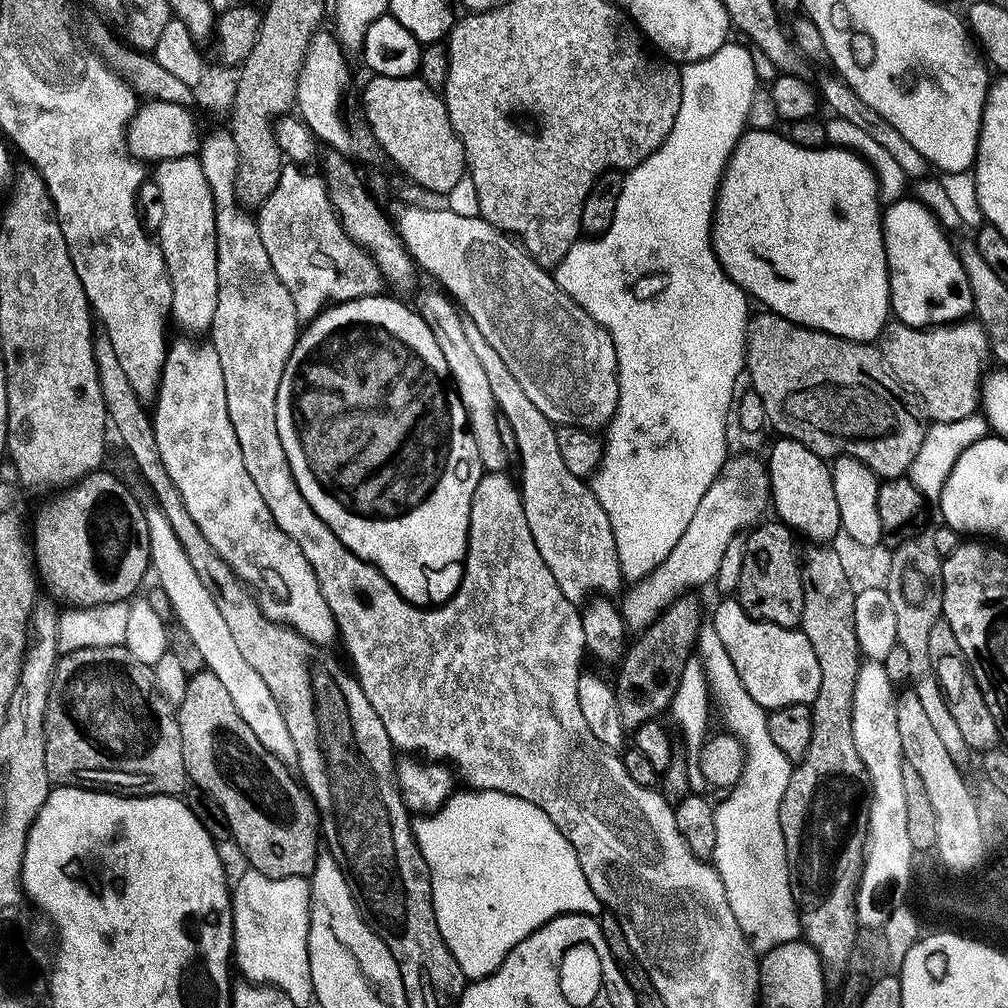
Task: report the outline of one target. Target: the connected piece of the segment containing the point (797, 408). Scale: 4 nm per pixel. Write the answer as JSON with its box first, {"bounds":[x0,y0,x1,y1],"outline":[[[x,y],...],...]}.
{"bounds":[746,310,925,478],"outline":[[[760,310],[746,324],[746,376],[752,379],[751,391],[756,392],[758,398],[762,398],[762,406],[766,406],[768,424],[776,427],[781,437],[801,440],[819,456],[853,456],[877,477],[895,478],[907,473],[922,444],[925,421],[918,412],[916,417],[915,410],[904,405],[910,400],[910,393],[892,377],[875,343],[819,332],[817,328],[790,322],[777,312]]]}

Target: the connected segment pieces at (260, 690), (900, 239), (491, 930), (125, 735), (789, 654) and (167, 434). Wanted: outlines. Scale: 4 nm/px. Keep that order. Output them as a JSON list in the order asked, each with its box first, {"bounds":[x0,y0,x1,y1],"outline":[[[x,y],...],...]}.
[{"bounds":[144,506,296,766],"outline":[[[152,506],[145,511],[144,517],[148,523],[148,537],[150,538],[150,568],[156,572],[155,583],[165,592],[166,598],[172,607],[172,615],[175,621],[179,621],[184,627],[184,632],[188,635],[195,653],[203,667],[226,686],[226,694],[234,701],[234,706],[238,710],[238,715],[246,721],[246,726],[254,730],[258,742],[274,754],[286,765],[292,766],[296,762],[296,751],[294,741],[290,739],[290,730],[286,730],[286,718],[282,718],[282,710],[278,702],[274,702],[274,694],[266,687],[266,681],[258,675],[258,670],[246,662],[246,657],[238,650],[231,636],[226,622],[222,618],[222,610],[214,602],[210,590],[202,586],[202,578],[194,574],[194,566],[190,566],[190,558],[182,550],[182,542],[174,538],[173,521],[169,517],[163,516],[159,508]]]},{"bounds":[882,198,972,328],"outline":[[[905,198],[883,209],[882,223],[891,315],[915,328],[965,319],[972,312],[970,282],[966,282],[957,249],[940,229],[935,214],[922,201]]]},{"bounds":[412,790,602,981],"outline":[[[494,790],[463,791],[453,791],[436,812],[417,815],[412,820],[412,832],[432,879],[432,905],[438,930],[464,977],[474,981],[498,970],[518,942],[555,916],[579,914],[596,918],[601,915],[602,905],[590,890],[586,874],[582,874],[574,846],[534,802]]]},{"bounds":[44,646,190,798],"outline":[[[90,646],[82,650],[74,650],[73,652],[65,652],[57,659],[56,669],[52,675],[52,685],[50,686],[50,694],[48,695],[48,705],[46,706],[46,722],[44,723],[46,730],[46,774],[49,781],[56,786],[83,786],[93,790],[103,790],[105,792],[114,792],[122,796],[174,796],[177,798],[183,797],[185,794],[184,787],[189,787],[190,781],[188,779],[188,771],[186,770],[186,762],[182,758],[182,734],[180,727],[176,721],[176,714],[173,705],[165,700],[162,693],[156,689],[155,678],[153,676],[153,669],[142,662],[138,662],[138,658],[134,658],[134,654],[130,654],[130,650],[123,646]]]},{"bounds":[711,598,822,710],"outline":[[[724,598],[712,612],[711,631],[718,634],[726,654],[730,654],[730,662],[734,662],[734,670],[738,670],[738,678],[742,678],[742,686],[746,686],[746,694],[758,702],[766,710],[794,706],[795,704],[811,705],[818,694],[818,686],[822,686],[822,669],[818,667],[818,657],[814,655],[814,646],[810,646],[810,638],[796,628],[783,628],[765,620],[756,620],[746,610],[742,610],[740,601],[735,598]]]},{"bounds":[150,339,338,646],"outline":[[[173,339],[168,345],[168,356],[164,359],[164,369],[160,374],[160,385],[154,397],[156,409],[152,408],[150,412],[154,438],[158,442],[158,454],[162,454],[162,466],[166,466],[166,474],[170,476],[170,482],[174,484],[178,490],[178,494],[182,498],[182,502],[184,503],[183,515],[185,517],[189,516],[192,519],[192,522],[190,522],[191,527],[202,530],[206,542],[210,542],[210,546],[214,551],[231,566],[236,577],[239,580],[243,580],[252,589],[256,601],[260,603],[260,609],[269,618],[279,624],[285,624],[288,628],[293,628],[294,631],[302,634],[311,644],[329,646],[328,644],[337,643],[338,633],[336,623],[333,620],[332,611],[326,606],[326,598],[322,598],[322,590],[318,586],[318,578],[314,574],[310,562],[306,562],[302,550],[290,538],[290,534],[283,532],[278,526],[278,522],[274,522],[274,518],[270,514],[266,502],[262,502],[262,494],[258,494],[258,486],[254,486],[254,478],[250,478],[250,474],[246,471],[246,466],[242,462],[242,446],[238,446],[238,438],[234,434],[234,424],[230,422],[230,412],[226,410],[226,382],[222,378],[222,362],[218,362],[218,350],[214,350],[214,346],[210,342],[195,344],[192,341],[195,339],[184,339],[188,340],[175,341]]]}]

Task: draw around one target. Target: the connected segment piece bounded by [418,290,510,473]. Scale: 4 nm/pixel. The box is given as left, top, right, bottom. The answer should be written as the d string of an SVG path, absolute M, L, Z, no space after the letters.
M435 290L436 292L424 292L420 296L420 304L418 303L418 311L420 316L426 322L426 326L430 326L430 330L434 334L434 342L438 342L438 350L442 350L442 358L446 358L446 366L450 370L450 374L452 375L452 383L456 385L456 393L460 396L460 401L462 402L462 406L466 410L466 414L468 415L468 428L472 432L472 437L474 438L474 446L478 450L478 458L480 459L480 467L483 469L485 473L489 472L504 472L506 466L504 463L509 463L509 456L506 454L506 450L502 450L502 438L498 434L498 411L497 406L495 404L494 395L490 392L489 381L486 378L485 371L482 370L481 362L477 359L477 356L474 355L473 350L469 347L469 342L465 337L465 331L462 330L462 314L460 310L457 308L457 305L453 303L451 299L443 291Z

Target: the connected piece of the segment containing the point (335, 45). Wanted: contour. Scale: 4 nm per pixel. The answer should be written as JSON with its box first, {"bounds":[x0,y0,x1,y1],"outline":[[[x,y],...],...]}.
{"bounds":[295,30,352,154],"outline":[[[318,30],[310,38],[306,46],[306,54],[302,58],[302,68],[298,74],[296,83],[296,102],[295,107],[298,109],[298,115],[303,120],[304,125],[316,136],[317,141],[329,144],[329,149],[345,154],[351,153],[352,132],[348,129],[348,124],[344,121],[344,116],[340,113],[340,103],[344,100],[344,87],[348,84],[348,64],[344,61],[346,57],[345,49],[339,40],[331,31]]]}

